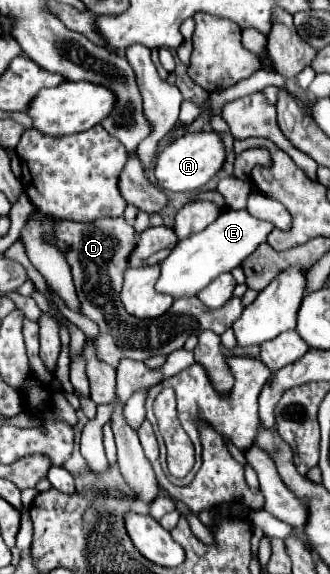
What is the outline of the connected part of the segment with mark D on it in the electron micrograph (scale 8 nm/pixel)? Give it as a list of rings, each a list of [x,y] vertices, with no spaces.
[[[52,217],[54,221],[54,245],[62,249],[64,257],[68,259],[76,295],[80,299],[80,313],[90,317],[100,333],[92,337],[96,347],[96,355],[100,361],[116,367],[120,359],[128,357],[134,361],[146,361],[152,355],[170,355],[172,351],[180,349],[186,339],[194,333],[200,335],[202,331],[210,329],[216,335],[222,335],[232,325],[234,319],[242,313],[242,301],[232,297],[220,309],[208,309],[204,303],[198,303],[196,297],[182,297],[176,299],[170,311],[158,319],[134,319],[126,313],[120,301],[124,271],[128,269],[128,257],[136,247],[136,231],[128,225],[122,217],[112,219],[98,219],[98,223],[76,223]]]

